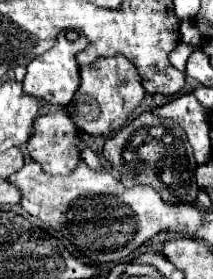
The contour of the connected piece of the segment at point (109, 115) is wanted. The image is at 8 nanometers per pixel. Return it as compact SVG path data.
M112 56L112 58L98 58L96 62L80 68L82 84L72 100L72 104L66 108L76 126L92 136L110 136L122 124L130 118L130 114L140 106L142 98L146 96L146 90L140 84L140 76L134 70L134 66L124 56Z

